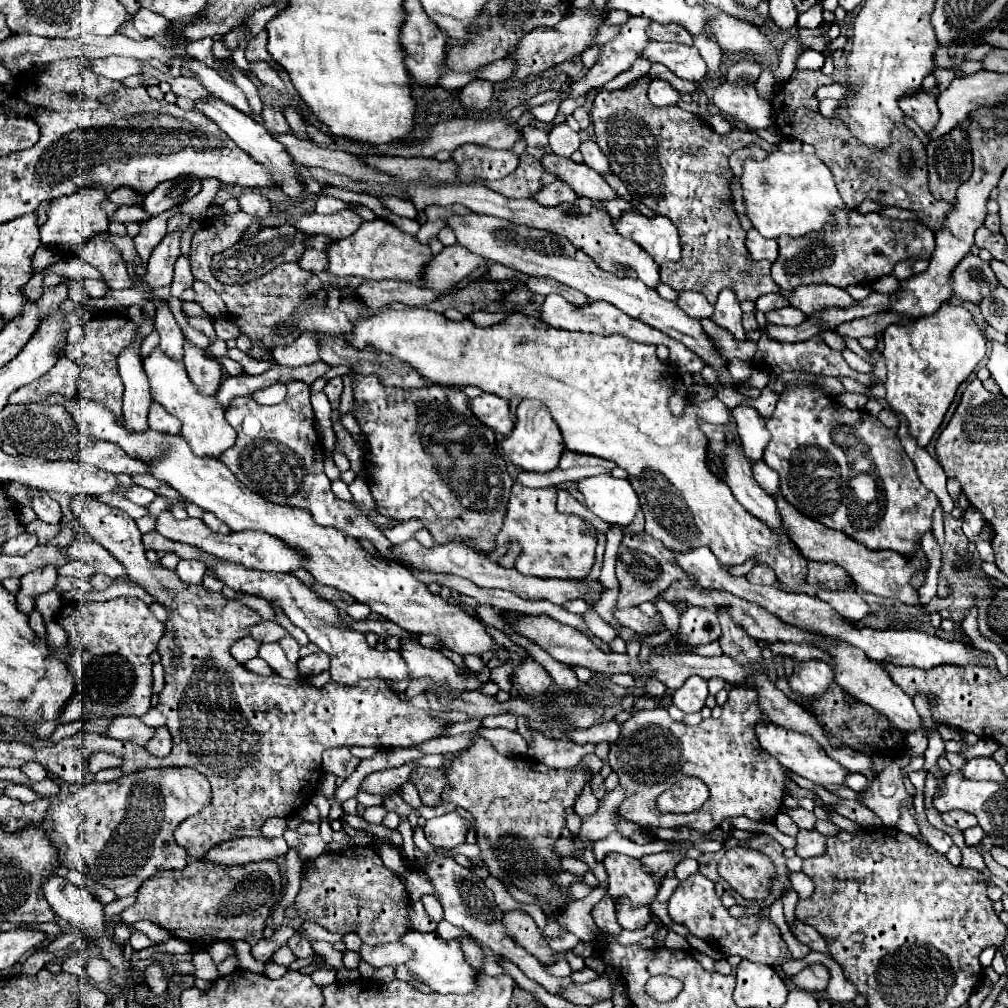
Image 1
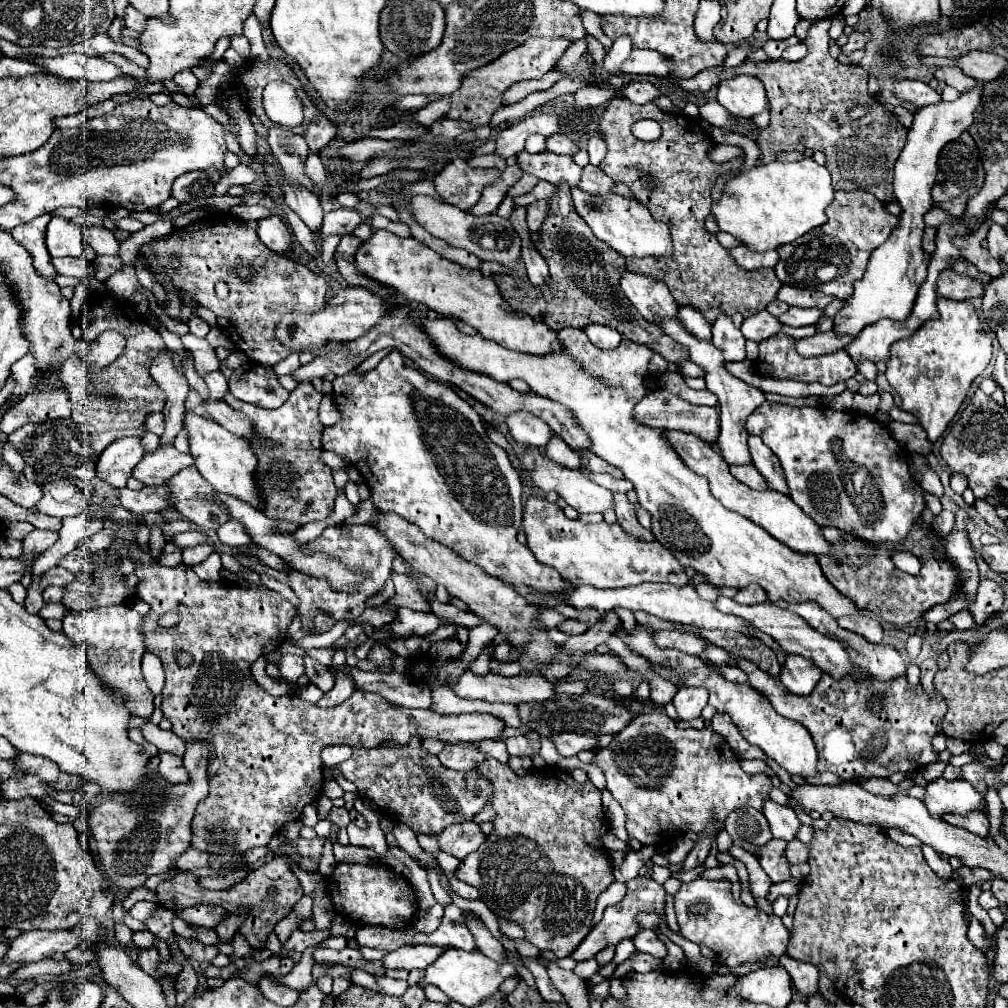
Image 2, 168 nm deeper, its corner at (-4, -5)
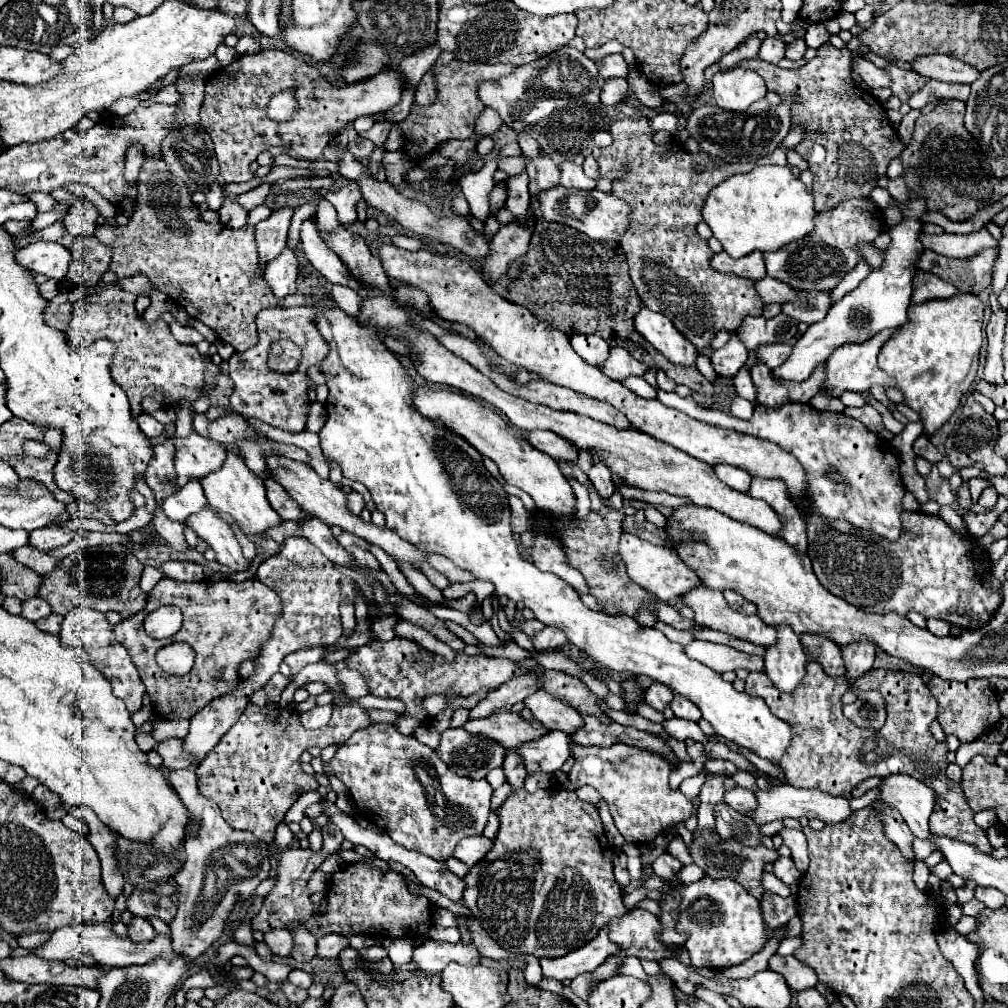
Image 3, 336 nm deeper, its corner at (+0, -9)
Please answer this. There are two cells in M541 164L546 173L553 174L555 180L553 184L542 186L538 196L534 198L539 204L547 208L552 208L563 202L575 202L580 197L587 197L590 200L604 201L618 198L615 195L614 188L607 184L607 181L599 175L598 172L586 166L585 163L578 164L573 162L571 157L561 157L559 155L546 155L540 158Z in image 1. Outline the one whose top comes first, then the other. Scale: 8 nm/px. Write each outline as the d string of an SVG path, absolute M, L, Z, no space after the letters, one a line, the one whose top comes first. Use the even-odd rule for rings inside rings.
M546 155L540 158L546 173L553 174L557 180L570 186L579 197L590 200L604 201L618 198L614 188L598 172L586 166L585 163L573 162L571 157Z
M555 179L553 184L542 186L538 192L538 196L534 198L539 204L547 208L552 208L562 204L563 202L575 202L580 198L570 186L564 184L563 181Z

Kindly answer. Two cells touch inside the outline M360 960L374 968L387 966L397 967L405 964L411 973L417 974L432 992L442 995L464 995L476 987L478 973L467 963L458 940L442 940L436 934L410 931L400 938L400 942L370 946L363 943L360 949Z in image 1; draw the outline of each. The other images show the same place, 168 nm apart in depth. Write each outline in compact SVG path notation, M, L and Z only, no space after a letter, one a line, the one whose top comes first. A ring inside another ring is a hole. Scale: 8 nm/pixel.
M410 931L400 938L400 943L412 948L412 959L407 961L407 968L411 973L417 974L432 992L442 995L464 995L476 987L478 973L467 963L462 950L462 944L458 940L442 940L436 934Z
M400 942L377 944L375 946L363 943L360 949L360 960L374 968L406 965L407 961L412 959L412 955L412 948L408 948L406 944Z

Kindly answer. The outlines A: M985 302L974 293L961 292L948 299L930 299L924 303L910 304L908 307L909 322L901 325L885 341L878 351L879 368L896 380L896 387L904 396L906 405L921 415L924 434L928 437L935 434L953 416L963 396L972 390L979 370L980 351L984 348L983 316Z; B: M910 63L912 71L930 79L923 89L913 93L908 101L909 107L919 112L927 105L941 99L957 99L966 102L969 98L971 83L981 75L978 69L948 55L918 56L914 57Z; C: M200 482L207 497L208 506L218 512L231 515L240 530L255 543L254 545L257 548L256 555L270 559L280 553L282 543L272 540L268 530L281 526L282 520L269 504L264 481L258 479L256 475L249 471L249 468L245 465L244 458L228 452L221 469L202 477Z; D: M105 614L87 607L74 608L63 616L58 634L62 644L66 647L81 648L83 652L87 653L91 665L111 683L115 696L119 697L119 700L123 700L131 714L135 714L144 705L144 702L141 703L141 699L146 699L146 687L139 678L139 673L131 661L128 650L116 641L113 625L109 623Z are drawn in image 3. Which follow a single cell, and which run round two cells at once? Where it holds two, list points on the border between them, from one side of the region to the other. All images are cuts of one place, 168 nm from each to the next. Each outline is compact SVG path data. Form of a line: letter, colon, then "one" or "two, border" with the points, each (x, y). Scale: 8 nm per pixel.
A: one
B: two, border (930, 80), (961, 82), (969, 85)
C: one
D: one

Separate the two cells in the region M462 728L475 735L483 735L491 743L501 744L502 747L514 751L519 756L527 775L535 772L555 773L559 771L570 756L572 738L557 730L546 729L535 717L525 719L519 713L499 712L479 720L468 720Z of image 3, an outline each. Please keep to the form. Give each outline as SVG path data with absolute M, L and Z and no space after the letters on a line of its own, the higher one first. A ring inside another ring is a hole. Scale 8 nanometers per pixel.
M499 712L479 720L468 720L462 728L475 735L483 735L491 743L501 744L502 747L512 748L540 739L549 733L550 729L542 726L535 717L525 719L519 713Z
M550 730L540 739L512 748L519 756L527 775L535 772L555 773L570 756L572 738L557 730Z

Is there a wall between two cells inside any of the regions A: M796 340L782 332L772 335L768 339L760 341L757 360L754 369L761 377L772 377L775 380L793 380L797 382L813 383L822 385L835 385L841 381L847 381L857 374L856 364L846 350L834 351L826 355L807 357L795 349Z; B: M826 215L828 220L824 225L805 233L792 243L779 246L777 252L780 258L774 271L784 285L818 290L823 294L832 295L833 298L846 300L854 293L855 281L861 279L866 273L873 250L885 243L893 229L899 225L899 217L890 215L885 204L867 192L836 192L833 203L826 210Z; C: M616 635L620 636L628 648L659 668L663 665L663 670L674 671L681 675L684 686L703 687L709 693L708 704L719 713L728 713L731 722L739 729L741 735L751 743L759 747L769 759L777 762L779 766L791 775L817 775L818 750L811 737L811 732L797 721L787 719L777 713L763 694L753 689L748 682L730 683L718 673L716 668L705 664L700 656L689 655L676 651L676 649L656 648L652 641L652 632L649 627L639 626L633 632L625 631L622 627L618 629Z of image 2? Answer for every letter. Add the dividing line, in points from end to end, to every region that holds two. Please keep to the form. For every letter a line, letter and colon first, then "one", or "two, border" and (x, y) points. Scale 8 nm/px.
A: one
B: one
C: one

